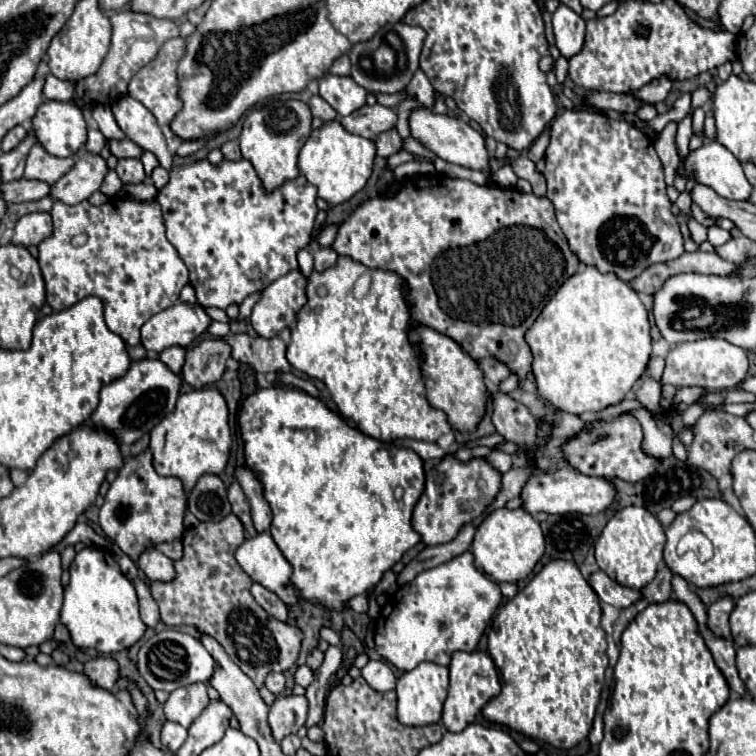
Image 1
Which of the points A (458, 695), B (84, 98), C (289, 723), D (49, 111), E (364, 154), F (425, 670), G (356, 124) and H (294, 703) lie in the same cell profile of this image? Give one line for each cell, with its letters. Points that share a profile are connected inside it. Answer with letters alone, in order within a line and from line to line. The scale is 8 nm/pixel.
A
B
C H
D
E
F
G

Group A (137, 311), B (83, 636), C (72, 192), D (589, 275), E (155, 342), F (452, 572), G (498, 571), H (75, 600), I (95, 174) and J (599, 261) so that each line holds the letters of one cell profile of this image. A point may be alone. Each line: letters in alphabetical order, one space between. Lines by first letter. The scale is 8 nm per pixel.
A
B H
C I
D
E
F
G
J

